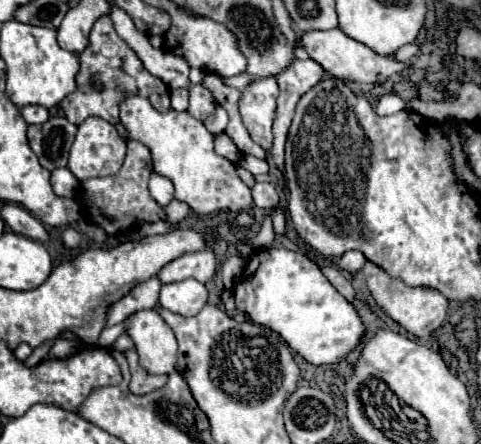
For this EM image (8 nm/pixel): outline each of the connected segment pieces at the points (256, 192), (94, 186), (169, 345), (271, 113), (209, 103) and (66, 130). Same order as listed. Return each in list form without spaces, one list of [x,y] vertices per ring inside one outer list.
[[[256,183],[252,189],[254,205],[262,209],[276,209],[280,203],[280,195],[272,183]]]
[[[130,141],[128,151],[126,151],[126,161],[124,161],[122,169],[118,171],[118,175],[110,175],[104,179],[86,179],[82,183],[84,197],[86,197],[86,205],[84,205],[86,215],[96,225],[106,229],[110,235],[132,229],[138,219],[142,219],[146,223],[158,221],[162,217],[162,207],[148,193],[150,175],[152,175],[150,149],[138,141]]]
[[[142,309],[142,311],[136,311],[134,315],[126,317],[122,323],[114,325],[114,327],[106,327],[100,335],[100,345],[102,347],[110,347],[120,335],[128,335],[134,345],[136,345],[136,351],[138,351],[138,357],[140,357],[140,365],[148,371],[148,373],[172,373],[176,369],[176,337],[172,333],[172,329],[168,327],[168,323],[160,317],[160,313],[156,309]]]
[[[274,77],[254,81],[250,87],[242,91],[240,99],[240,115],[244,127],[248,129],[252,141],[268,153],[272,151],[274,143],[272,125],[276,119],[276,99],[278,83],[274,81]]]
[[[190,85],[190,107],[188,113],[200,121],[204,121],[218,107],[214,95],[202,85]]]
[[[50,117],[50,121],[42,125],[28,127],[28,143],[44,169],[54,171],[68,165],[68,151],[74,143],[76,131],[76,125],[64,117]]]

